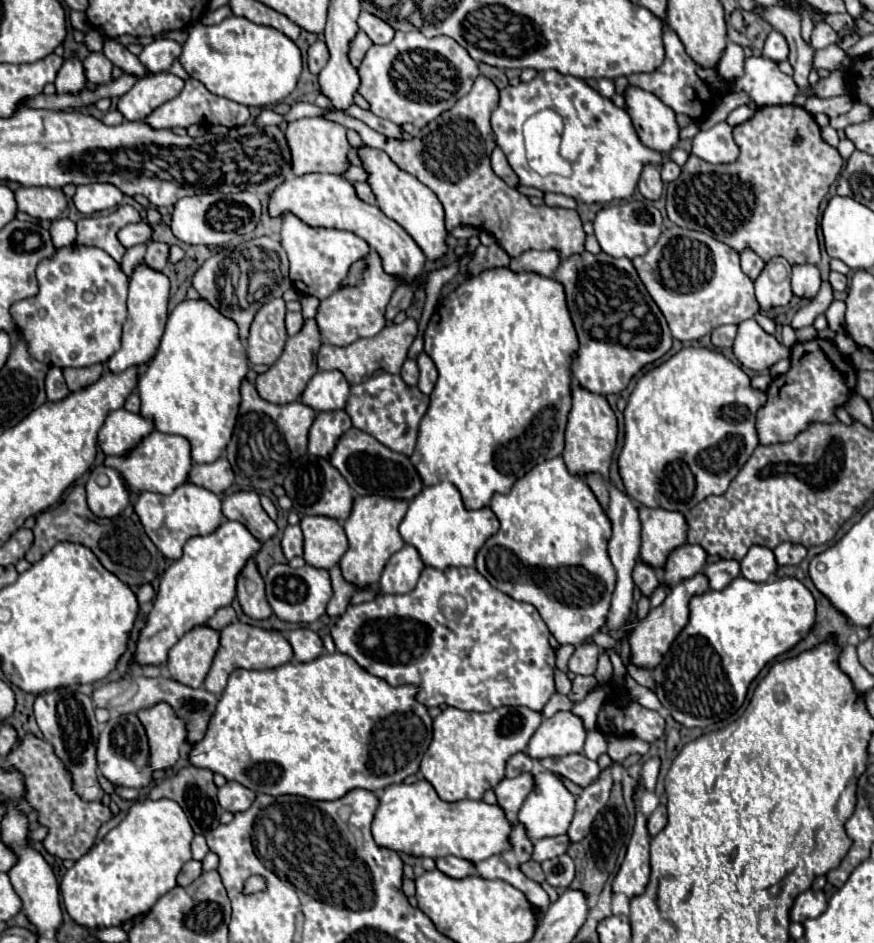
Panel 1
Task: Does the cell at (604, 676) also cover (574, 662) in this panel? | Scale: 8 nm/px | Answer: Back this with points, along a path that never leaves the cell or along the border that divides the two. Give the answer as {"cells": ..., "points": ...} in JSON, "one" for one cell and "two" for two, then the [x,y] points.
{"cells":"two","points":[[594,675],[598,665],[598,658],[600,652],[603,651]]}

